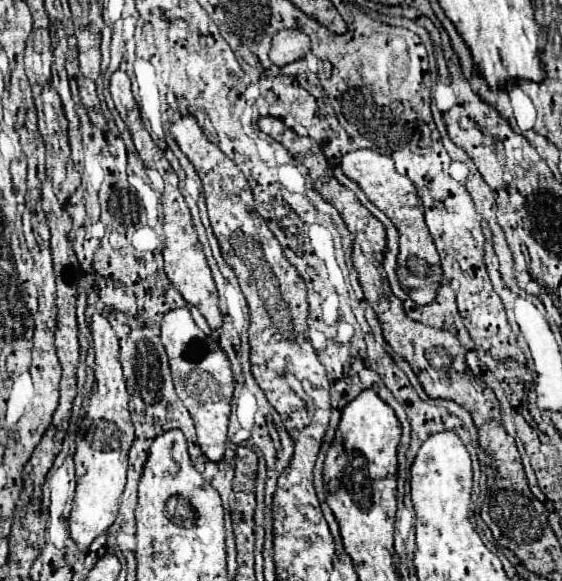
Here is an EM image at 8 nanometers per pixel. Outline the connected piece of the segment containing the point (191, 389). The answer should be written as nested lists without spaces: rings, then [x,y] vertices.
[[[188,308],[168,310],[162,318],[160,330],[162,330],[160,338],[170,360],[176,394],[182,400],[182,404],[188,408],[196,424],[198,444],[202,452],[208,456],[208,460],[218,462],[224,456],[224,448],[226,448],[226,426],[228,426],[230,400],[234,390],[230,362],[226,354],[220,350],[220,346],[194,324]]]

